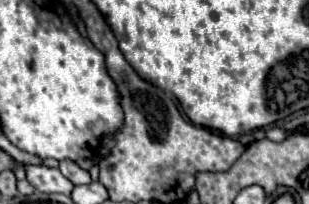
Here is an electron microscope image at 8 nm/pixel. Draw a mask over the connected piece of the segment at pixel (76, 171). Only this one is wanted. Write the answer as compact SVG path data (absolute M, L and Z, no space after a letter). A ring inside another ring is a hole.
M59 162L59 170L65 178L69 178L75 186L77 184L89 184L91 182L91 176L87 170L81 170L75 162Z

